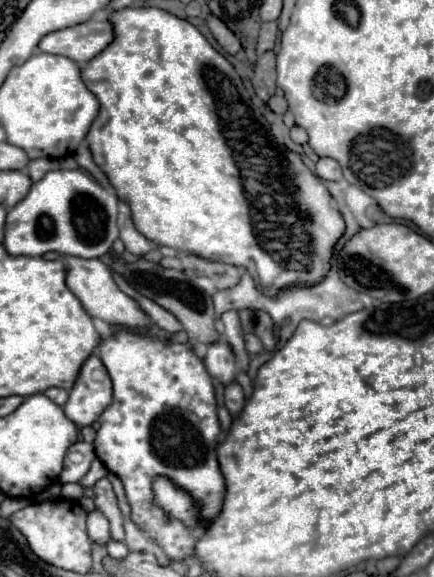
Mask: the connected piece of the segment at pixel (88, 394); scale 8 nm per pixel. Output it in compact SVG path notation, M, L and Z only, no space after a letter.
M94 354L86 360L80 370L80 376L70 390L70 398L64 406L66 416L80 428L92 426L98 416L112 402L112 380L108 376L106 366Z

